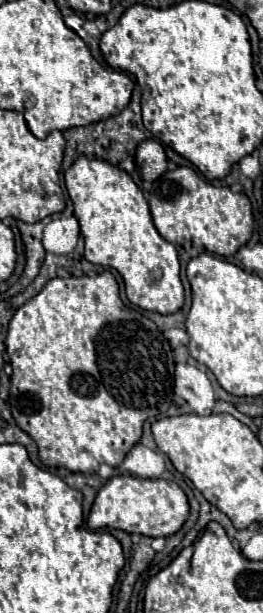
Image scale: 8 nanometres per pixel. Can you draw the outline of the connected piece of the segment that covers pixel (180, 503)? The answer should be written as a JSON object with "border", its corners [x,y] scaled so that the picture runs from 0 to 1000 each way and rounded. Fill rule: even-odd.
{"border":[[[506,775],[422,778],[369,804],[338,834],[331,860],[369,863],[460,863],[483,869],[559,876],[643,876],[673,869],[719,843],[719,821],[703,801],[665,785],[620,781],[529,781]]]}

